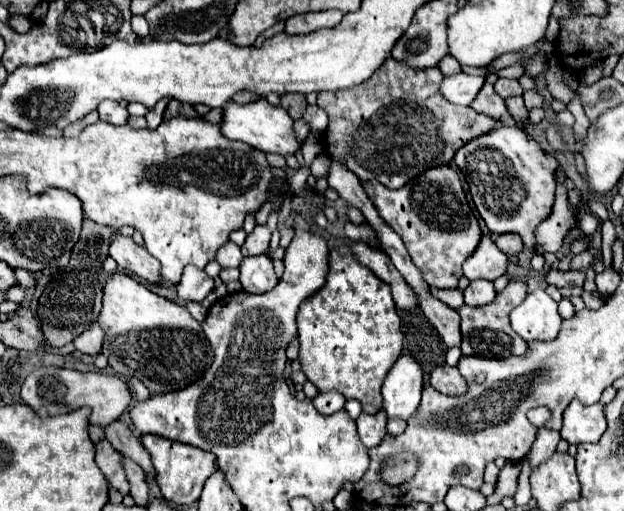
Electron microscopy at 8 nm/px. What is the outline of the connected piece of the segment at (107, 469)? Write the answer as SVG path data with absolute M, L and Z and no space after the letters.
M106 439L96 445L96 463L104 473L104 477L108 479L110 487L120 491L122 495L130 493L130 485L122 467L122 453L116 451Z

